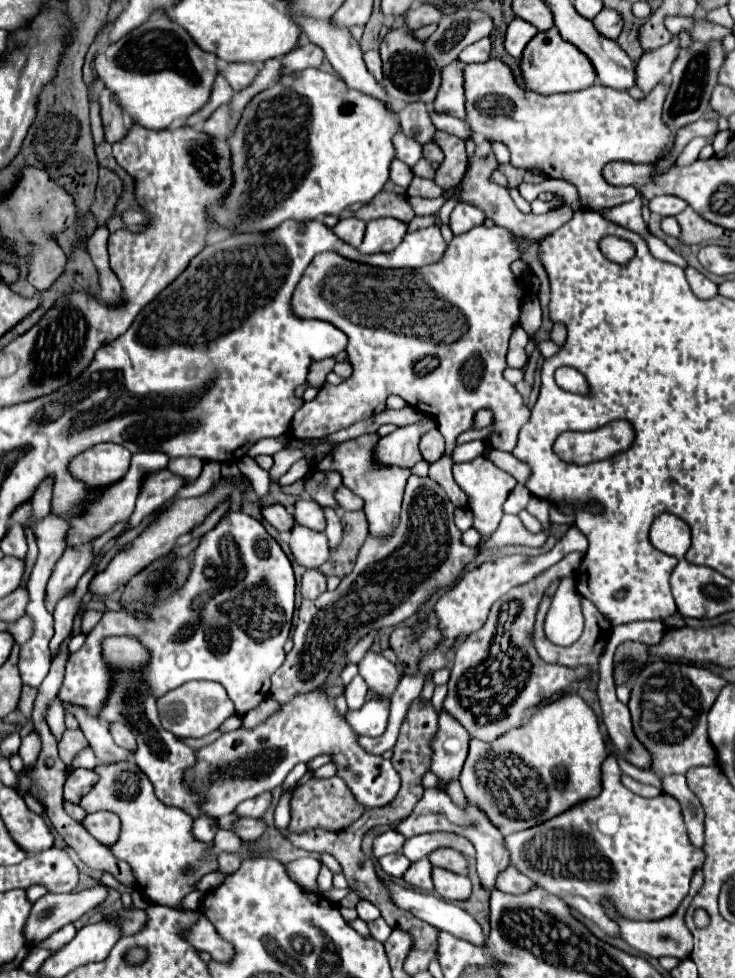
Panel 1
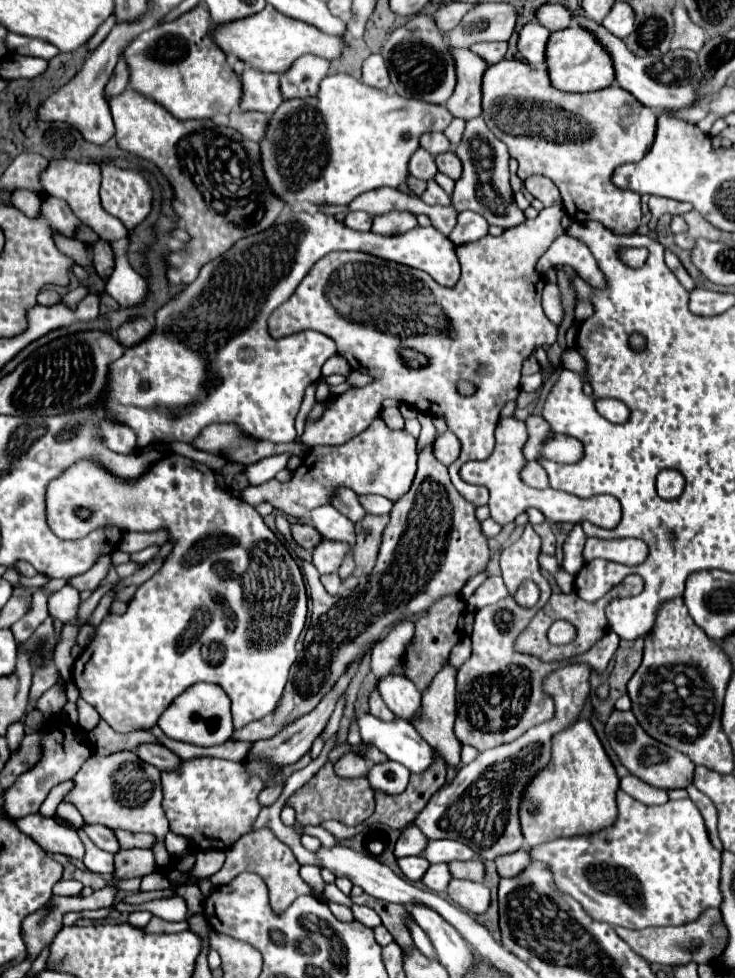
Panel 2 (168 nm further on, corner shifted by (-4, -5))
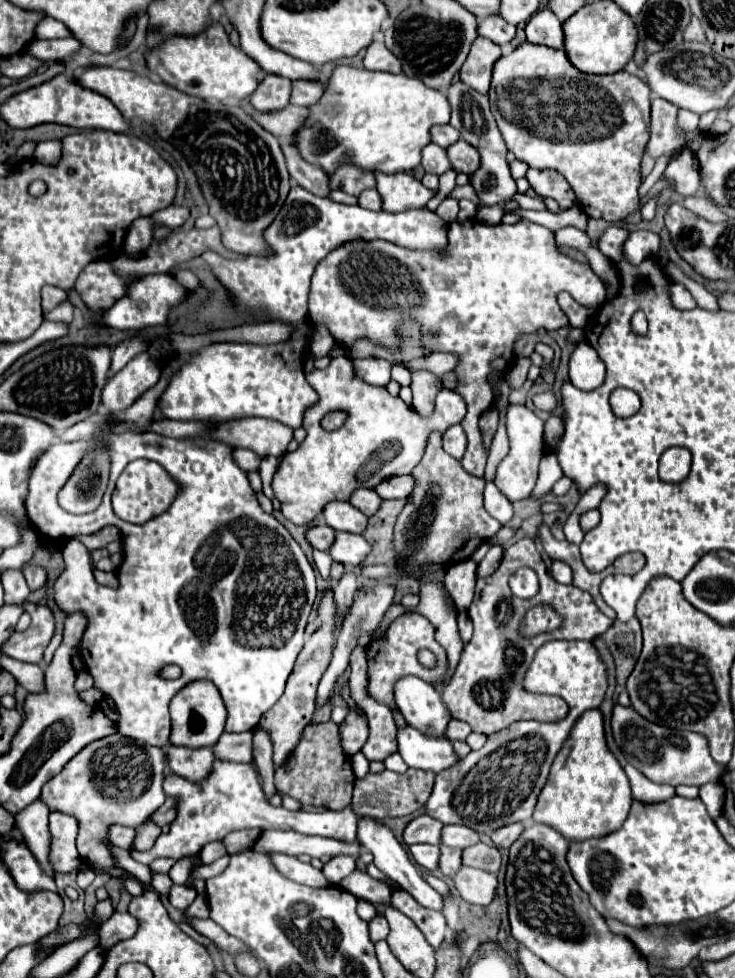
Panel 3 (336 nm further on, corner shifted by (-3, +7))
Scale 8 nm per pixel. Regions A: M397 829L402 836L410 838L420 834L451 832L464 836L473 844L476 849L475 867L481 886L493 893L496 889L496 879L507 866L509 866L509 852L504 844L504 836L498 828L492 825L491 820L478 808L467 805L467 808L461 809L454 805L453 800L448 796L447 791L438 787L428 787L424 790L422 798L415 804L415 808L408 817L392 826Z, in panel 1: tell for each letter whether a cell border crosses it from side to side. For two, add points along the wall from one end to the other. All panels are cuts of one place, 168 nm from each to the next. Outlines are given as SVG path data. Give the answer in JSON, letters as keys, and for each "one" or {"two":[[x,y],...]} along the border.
{"A":"one"}

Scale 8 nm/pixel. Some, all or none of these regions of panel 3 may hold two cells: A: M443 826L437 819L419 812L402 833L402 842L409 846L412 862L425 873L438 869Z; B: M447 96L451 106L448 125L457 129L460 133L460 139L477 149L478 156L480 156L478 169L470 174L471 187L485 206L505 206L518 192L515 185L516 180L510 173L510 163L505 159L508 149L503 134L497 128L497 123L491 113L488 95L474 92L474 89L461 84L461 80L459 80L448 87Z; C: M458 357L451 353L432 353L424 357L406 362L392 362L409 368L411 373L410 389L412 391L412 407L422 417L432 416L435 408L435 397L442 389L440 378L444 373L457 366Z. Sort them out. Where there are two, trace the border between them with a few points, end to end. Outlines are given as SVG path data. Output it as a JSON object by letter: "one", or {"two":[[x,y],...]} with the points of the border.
{"A":{"two":[[409,846],[416,842],[437,844],[439,846]]},"B":"one","C":{"two":[[410,370],[426,370],[439,378]]}}

